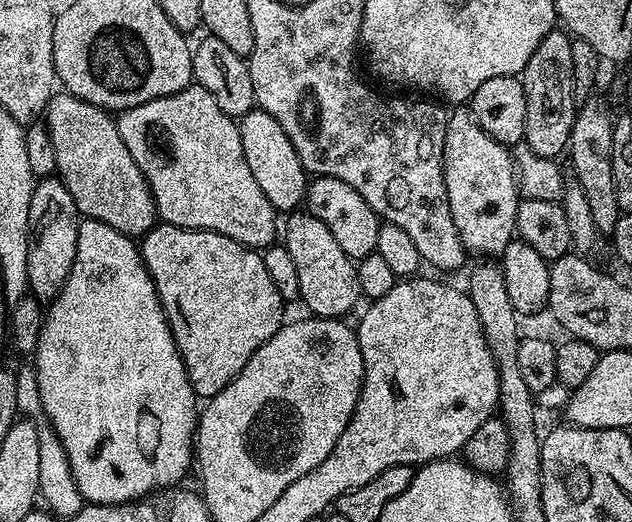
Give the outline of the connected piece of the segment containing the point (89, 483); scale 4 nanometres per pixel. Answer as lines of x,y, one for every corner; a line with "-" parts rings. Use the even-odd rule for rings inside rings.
81,220
78,227
78,251
74,259
74,267
62,287
62,291
47,306
43,314
44,326
41,328
41,337
38,339
34,354
36,366
36,386
38,395
42,395
42,407
60,436
62,447
66,451
66,459
70,463
70,471
74,475
74,483
78,483
78,491
84,496
85,502
93,505
118,505
139,501
163,491
179,486
180,481
188,473
188,468
194,465
194,438
198,420
198,398
190,379
186,375
186,367
176,349
174,335
168,326
168,317
160,305
156,288
148,268
140,254
139,244
125,233
119,233
101,221

